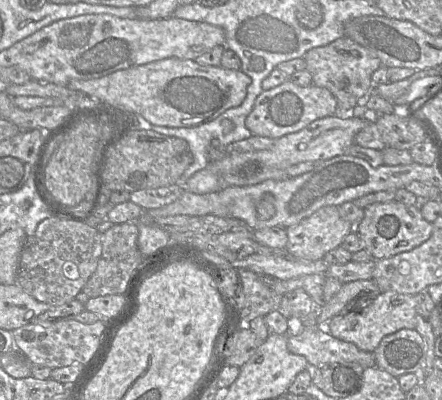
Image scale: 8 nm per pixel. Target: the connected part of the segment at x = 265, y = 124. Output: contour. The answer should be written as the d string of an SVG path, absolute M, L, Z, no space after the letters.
M288 79L277 87L262 91L246 118L245 126L252 135L276 140L300 131L317 119L334 116L336 109L337 101L328 89L314 84L301 87Z

